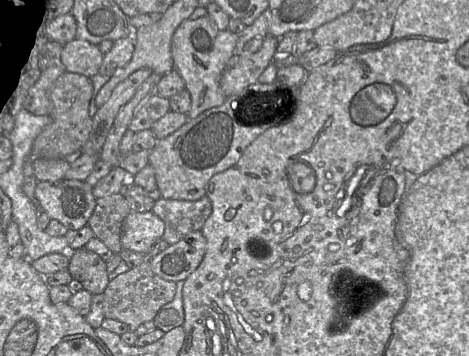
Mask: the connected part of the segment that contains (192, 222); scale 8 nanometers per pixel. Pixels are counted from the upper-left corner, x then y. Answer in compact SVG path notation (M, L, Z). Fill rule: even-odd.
M207 196L198 200L163 199L155 201L152 212L163 220L165 230L162 239L175 244L193 231L201 231L212 211Z

